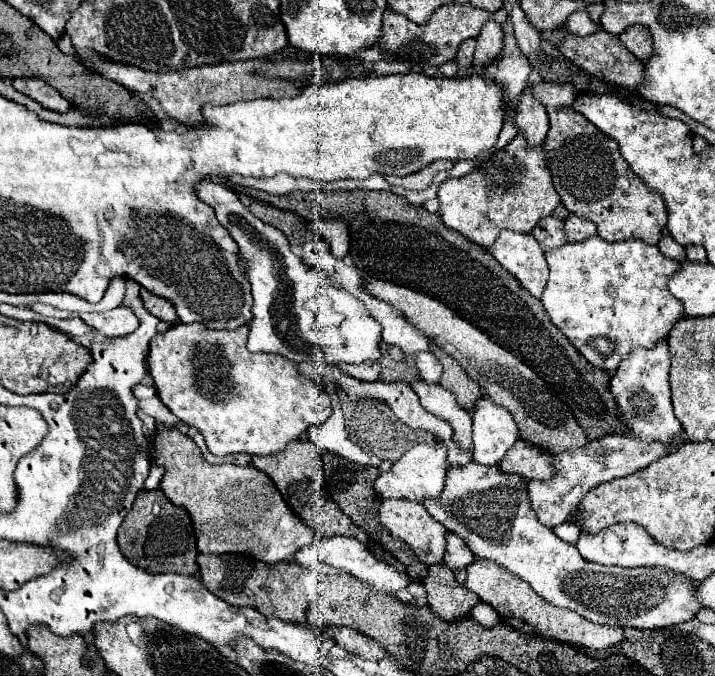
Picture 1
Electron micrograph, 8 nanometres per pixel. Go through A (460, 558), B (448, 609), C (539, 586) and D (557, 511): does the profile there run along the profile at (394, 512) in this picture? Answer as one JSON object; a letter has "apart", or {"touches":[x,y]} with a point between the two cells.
{"A":{"touches":[446,547]},"B":{"touches":[434,563]},"C":{"touches":[433,517]},"D":"apart"}

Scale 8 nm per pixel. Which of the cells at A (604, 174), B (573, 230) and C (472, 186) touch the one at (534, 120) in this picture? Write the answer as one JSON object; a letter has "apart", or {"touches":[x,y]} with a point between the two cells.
{"A":{"touches":[546,112]},"B":"apart","C":{"touches":[527,141]}}

